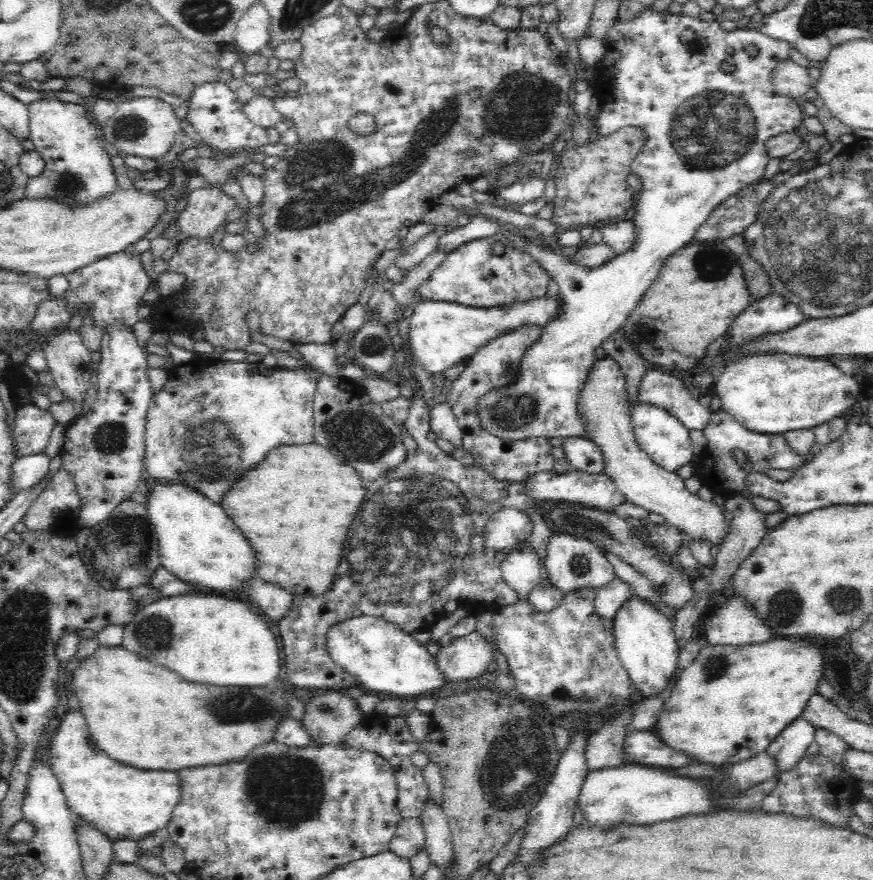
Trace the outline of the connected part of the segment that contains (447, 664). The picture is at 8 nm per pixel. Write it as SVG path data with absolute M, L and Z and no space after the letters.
M472 631L466 636L455 637L450 645L440 647L434 657L449 682L473 680L490 670L490 664L496 660L496 644L494 644L494 640L488 640L484 634Z

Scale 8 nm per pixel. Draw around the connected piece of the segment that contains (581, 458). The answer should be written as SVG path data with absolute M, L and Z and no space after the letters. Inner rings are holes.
M584 437L563 438L562 448L571 469L589 474L606 475L607 463L604 449L592 439Z

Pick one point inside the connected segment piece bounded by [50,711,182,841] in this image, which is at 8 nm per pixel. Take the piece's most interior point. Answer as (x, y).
(124, 802)

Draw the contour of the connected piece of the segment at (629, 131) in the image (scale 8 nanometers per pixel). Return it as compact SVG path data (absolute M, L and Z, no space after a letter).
M586 114L582 121L588 130L584 146L560 150L560 166L556 172L556 197L550 221L559 230L585 228L598 221L622 217L634 206L636 192L626 182L631 173L632 159L644 146L647 136L635 127L627 127L604 135L598 131L598 119Z

